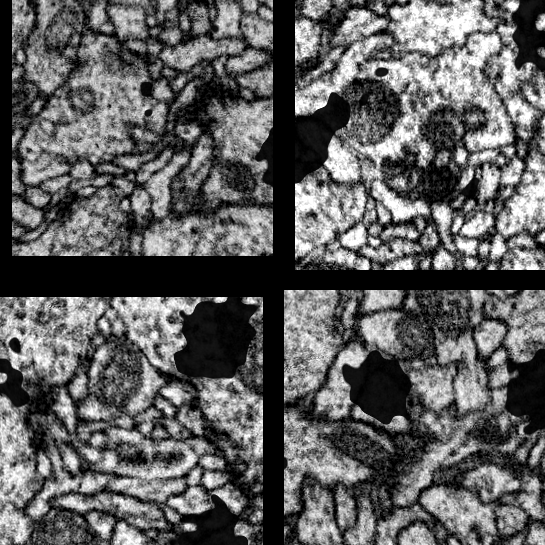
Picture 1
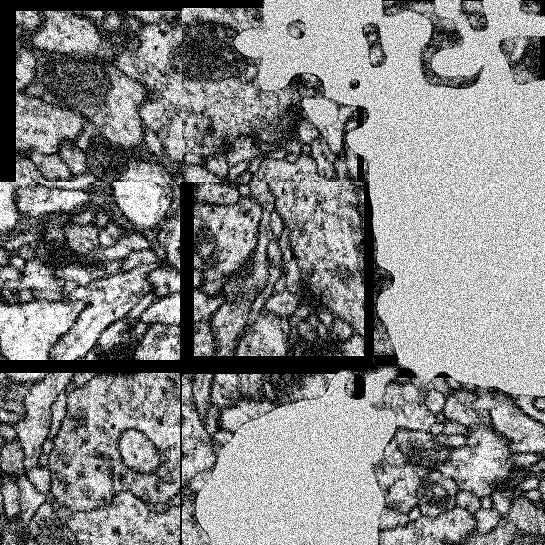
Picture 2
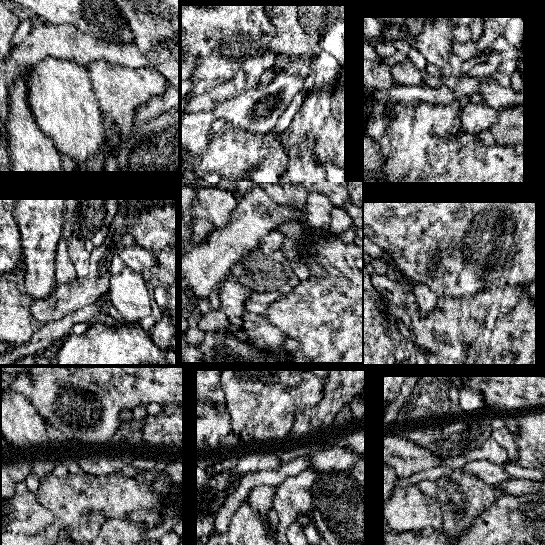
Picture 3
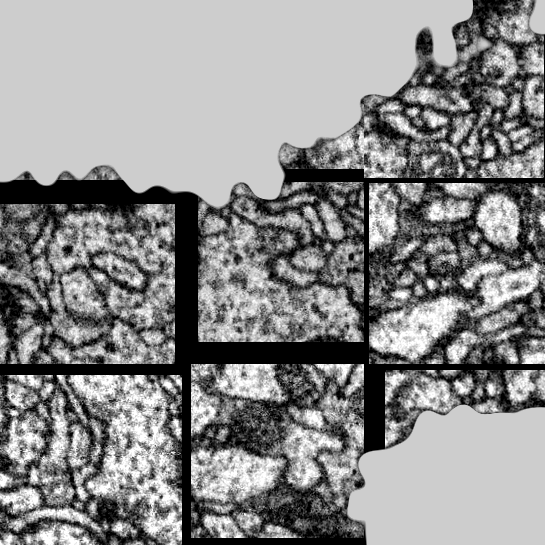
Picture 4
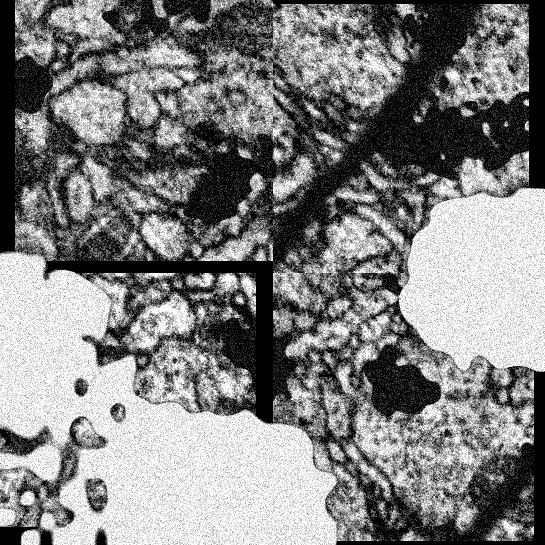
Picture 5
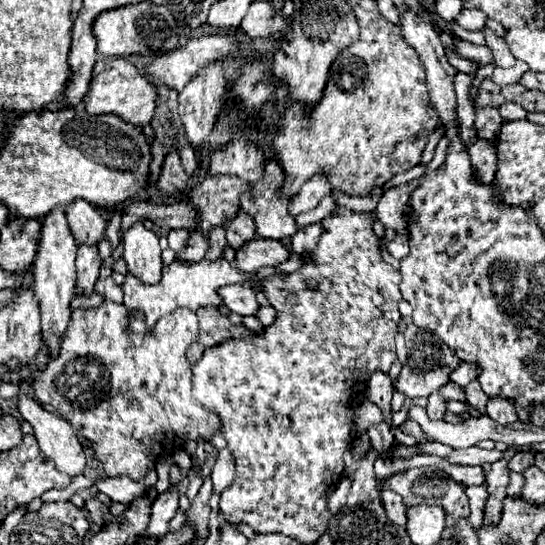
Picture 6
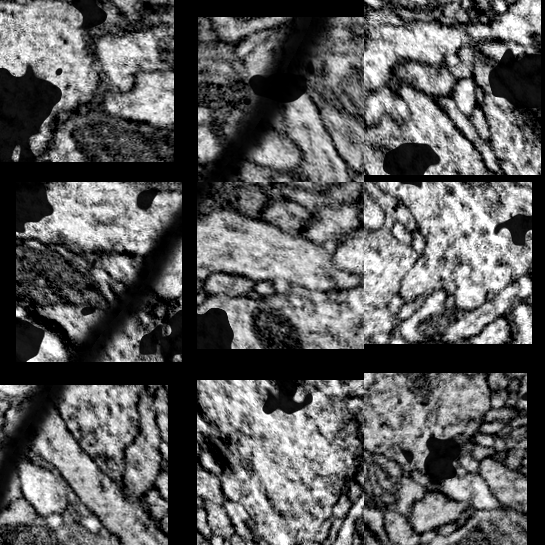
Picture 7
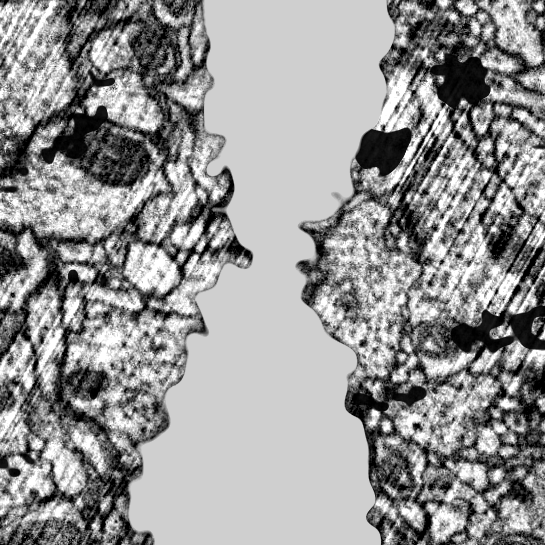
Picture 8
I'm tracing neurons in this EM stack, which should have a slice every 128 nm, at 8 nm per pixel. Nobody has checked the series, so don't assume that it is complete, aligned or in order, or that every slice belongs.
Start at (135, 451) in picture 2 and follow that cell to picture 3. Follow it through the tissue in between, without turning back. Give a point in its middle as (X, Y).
(79, 403)

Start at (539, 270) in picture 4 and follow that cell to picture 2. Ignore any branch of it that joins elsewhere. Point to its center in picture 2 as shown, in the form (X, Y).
(113, 299)

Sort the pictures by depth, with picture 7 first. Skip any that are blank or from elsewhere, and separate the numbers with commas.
7, 8, 6, 1, 3, 5, 4, 2

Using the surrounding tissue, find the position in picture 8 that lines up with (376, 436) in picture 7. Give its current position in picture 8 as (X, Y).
(407, 425)

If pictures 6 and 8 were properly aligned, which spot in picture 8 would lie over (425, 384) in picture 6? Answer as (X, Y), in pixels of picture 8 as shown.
(427, 380)

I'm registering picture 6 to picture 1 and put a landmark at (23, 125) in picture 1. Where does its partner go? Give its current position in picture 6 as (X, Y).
(272, 116)

